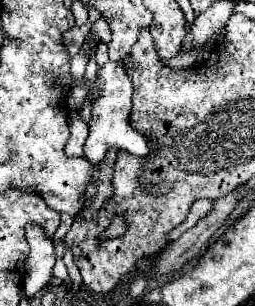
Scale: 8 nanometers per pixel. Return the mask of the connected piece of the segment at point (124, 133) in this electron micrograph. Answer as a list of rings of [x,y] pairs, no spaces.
[[[108,62],[104,68],[100,68],[100,98],[94,100],[94,106],[91,110],[91,120],[89,124],[89,134],[85,141],[83,150],[85,157],[93,164],[96,164],[104,158],[107,148],[116,146],[122,148],[134,156],[146,156],[150,150],[144,136],[136,132],[130,126],[130,108],[132,108],[132,82],[120,62]]]

